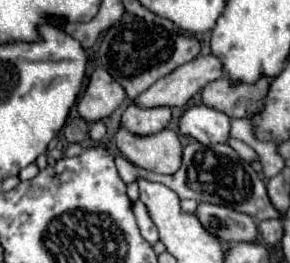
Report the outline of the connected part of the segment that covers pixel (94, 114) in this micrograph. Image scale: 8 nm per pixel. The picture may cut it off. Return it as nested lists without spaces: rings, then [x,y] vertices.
[[[97,67],[89,77],[83,97],[77,103],[77,111],[85,121],[93,123],[109,117],[125,101],[125,89],[107,73],[105,67]]]

